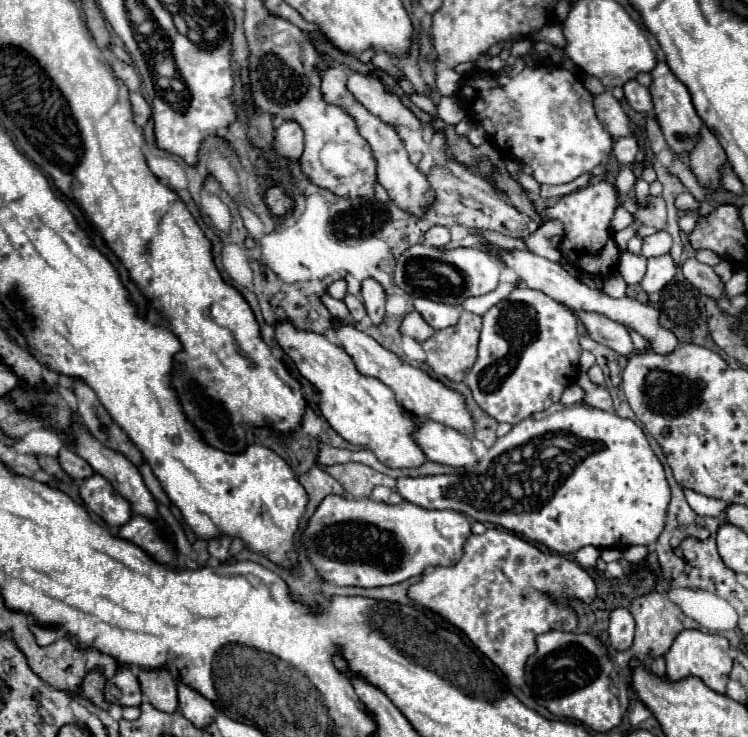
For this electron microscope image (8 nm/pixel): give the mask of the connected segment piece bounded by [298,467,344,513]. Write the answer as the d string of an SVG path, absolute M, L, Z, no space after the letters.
M312 467L304 475L300 475L298 479L300 479L300 483L304 485L304 489L308 491L308 497L310 497L306 513L314 513L318 509L318 505L322 503L322 499L328 497L328 495L344 495L342 485L318 467Z

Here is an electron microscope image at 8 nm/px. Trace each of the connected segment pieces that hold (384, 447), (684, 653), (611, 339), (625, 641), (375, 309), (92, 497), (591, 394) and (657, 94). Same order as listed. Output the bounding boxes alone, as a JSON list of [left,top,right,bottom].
[[274,319,426,467],[666,629,732,693],[576,311,634,355],[610,609,634,651],[362,279,384,325],[80,473,132,527],[576,371,612,411],[650,61,702,155]]

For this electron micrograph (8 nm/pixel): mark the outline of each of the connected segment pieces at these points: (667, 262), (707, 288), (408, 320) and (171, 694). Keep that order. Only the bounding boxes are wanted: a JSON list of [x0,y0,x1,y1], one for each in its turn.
[[640,255,676,293],[682,259,724,301],[400,311,434,343],[136,667,178,713]]

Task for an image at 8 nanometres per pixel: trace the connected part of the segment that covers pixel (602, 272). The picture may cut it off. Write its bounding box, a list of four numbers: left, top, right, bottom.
[540,181,620,279]

